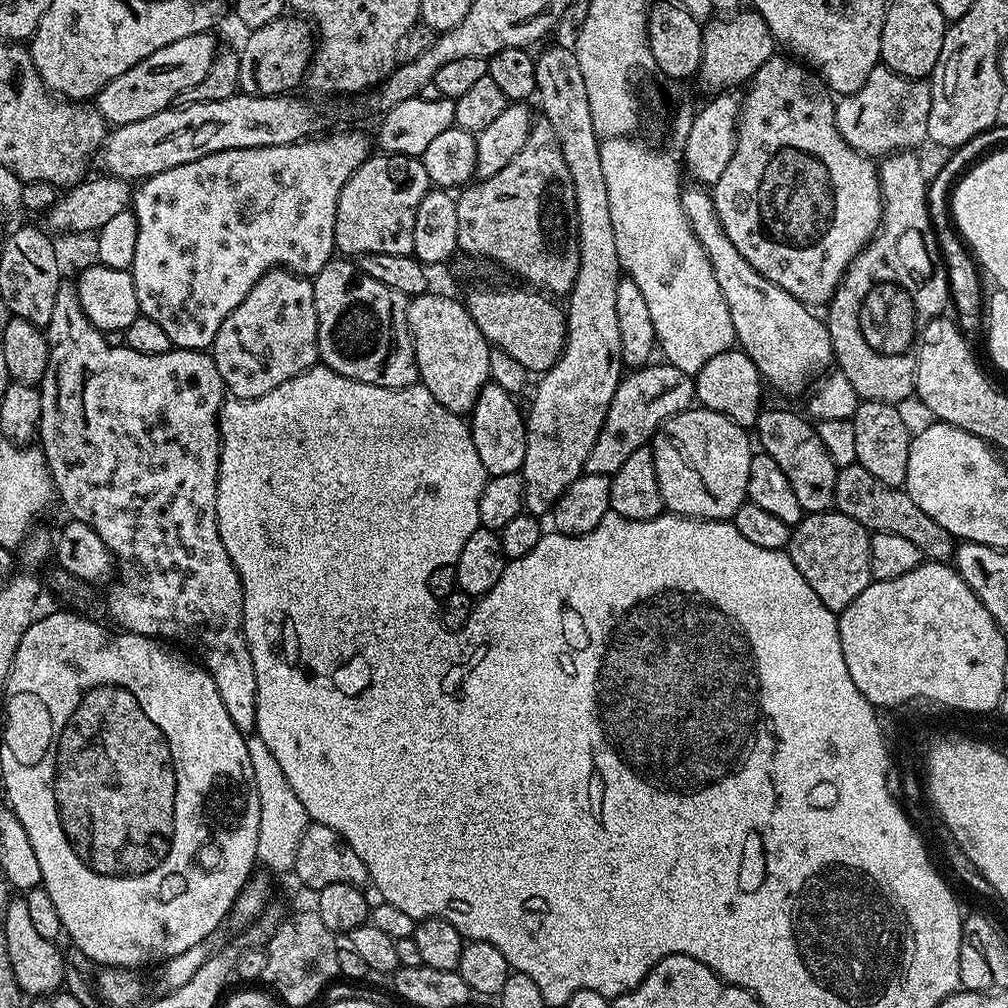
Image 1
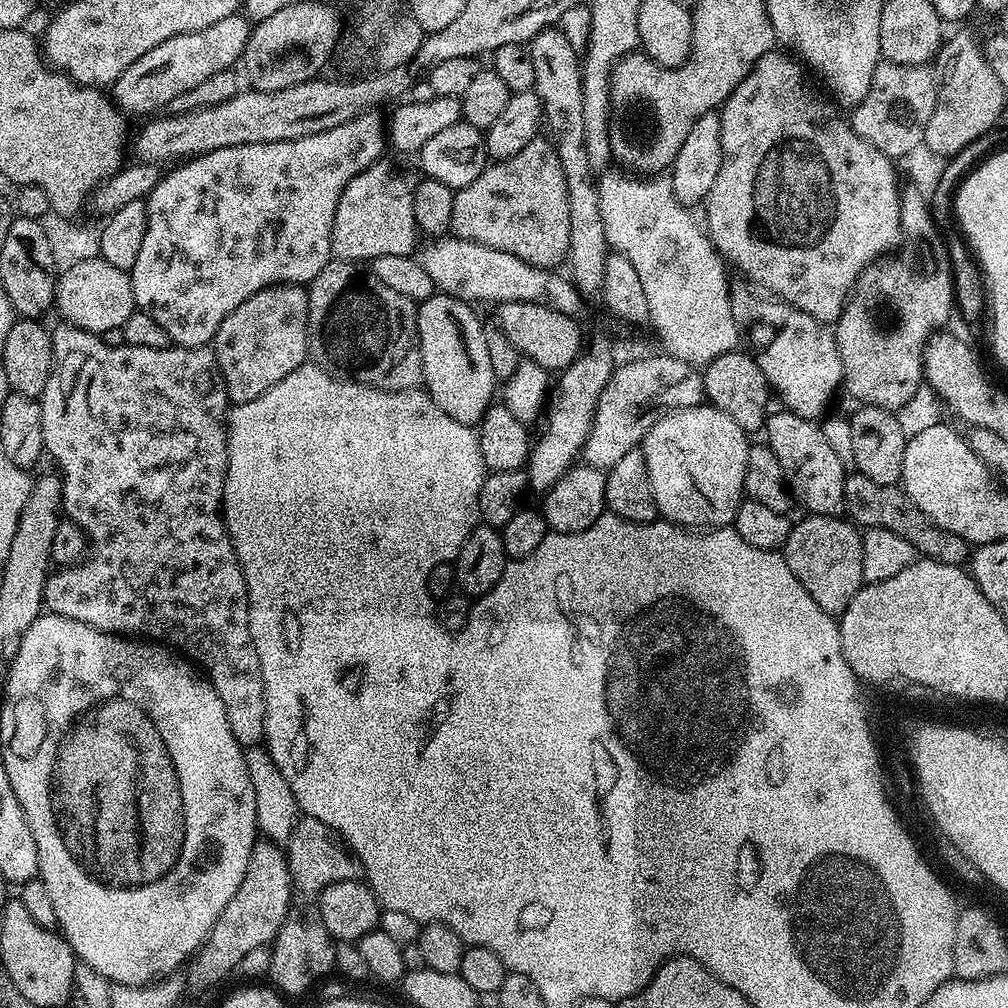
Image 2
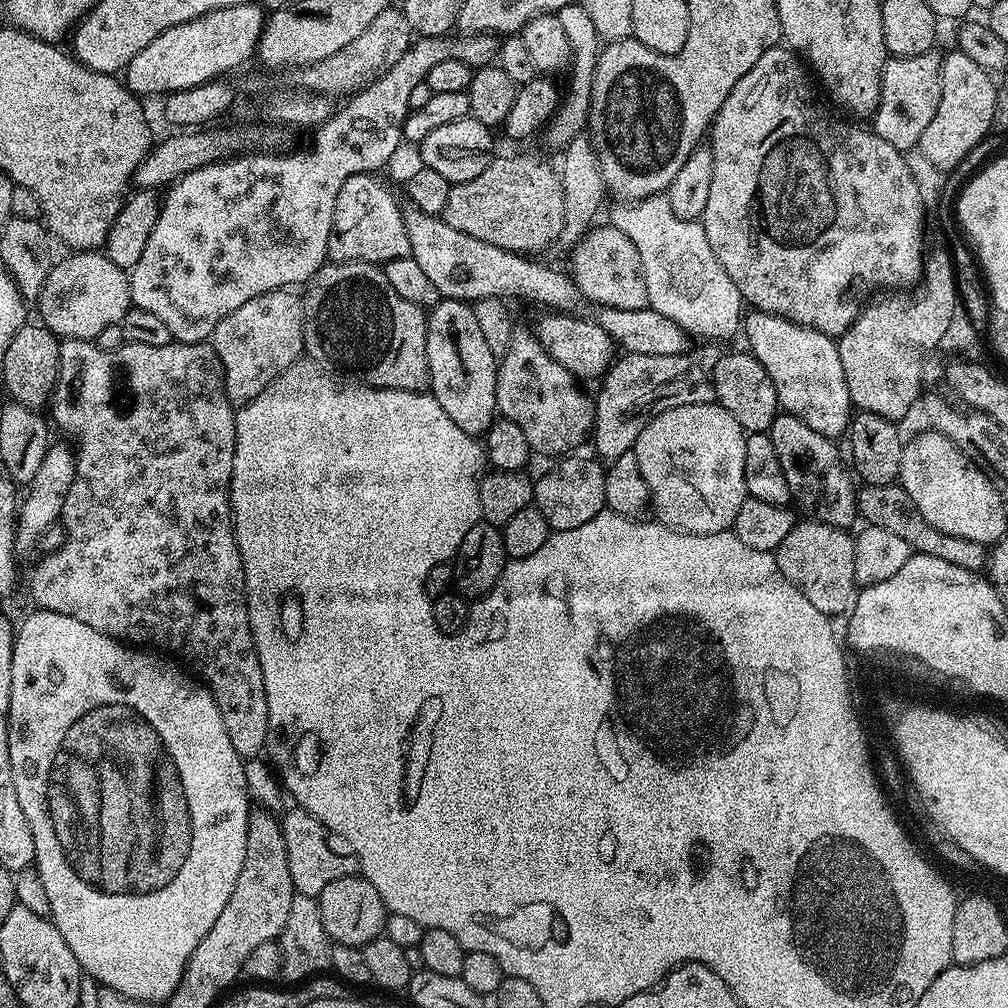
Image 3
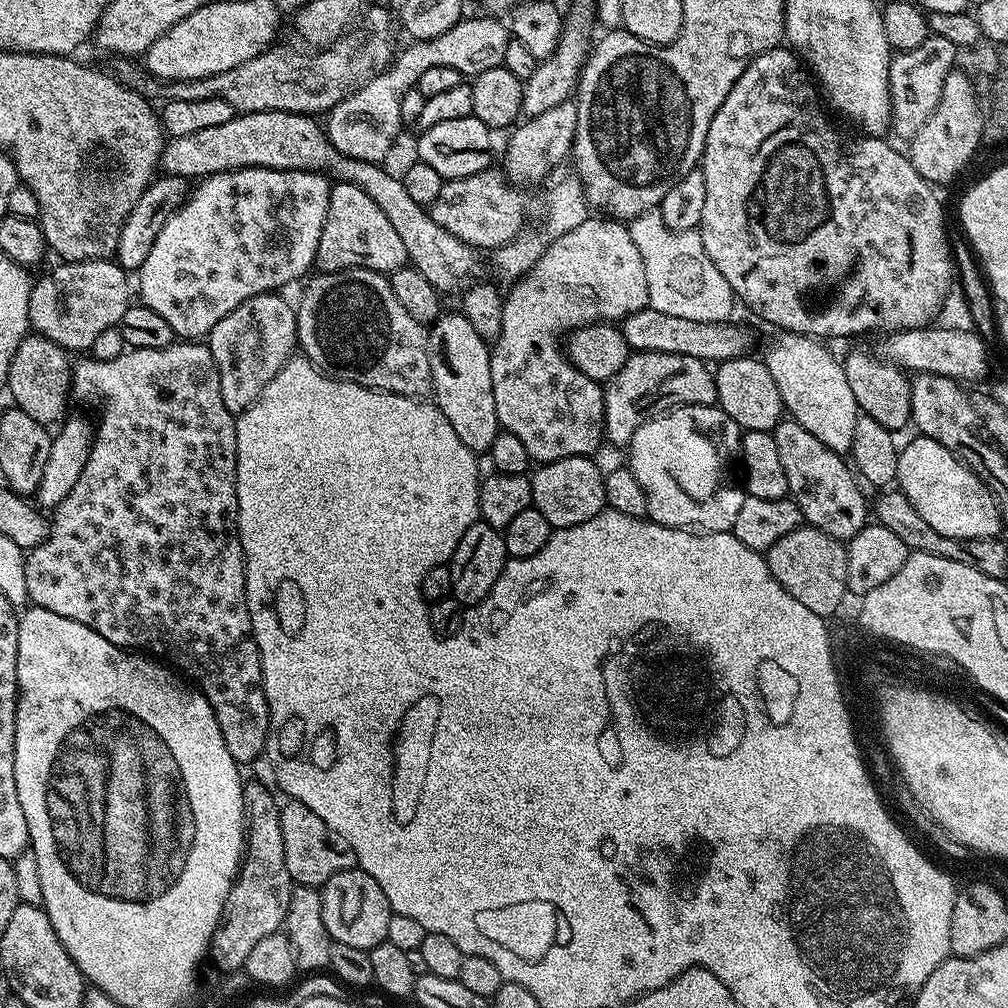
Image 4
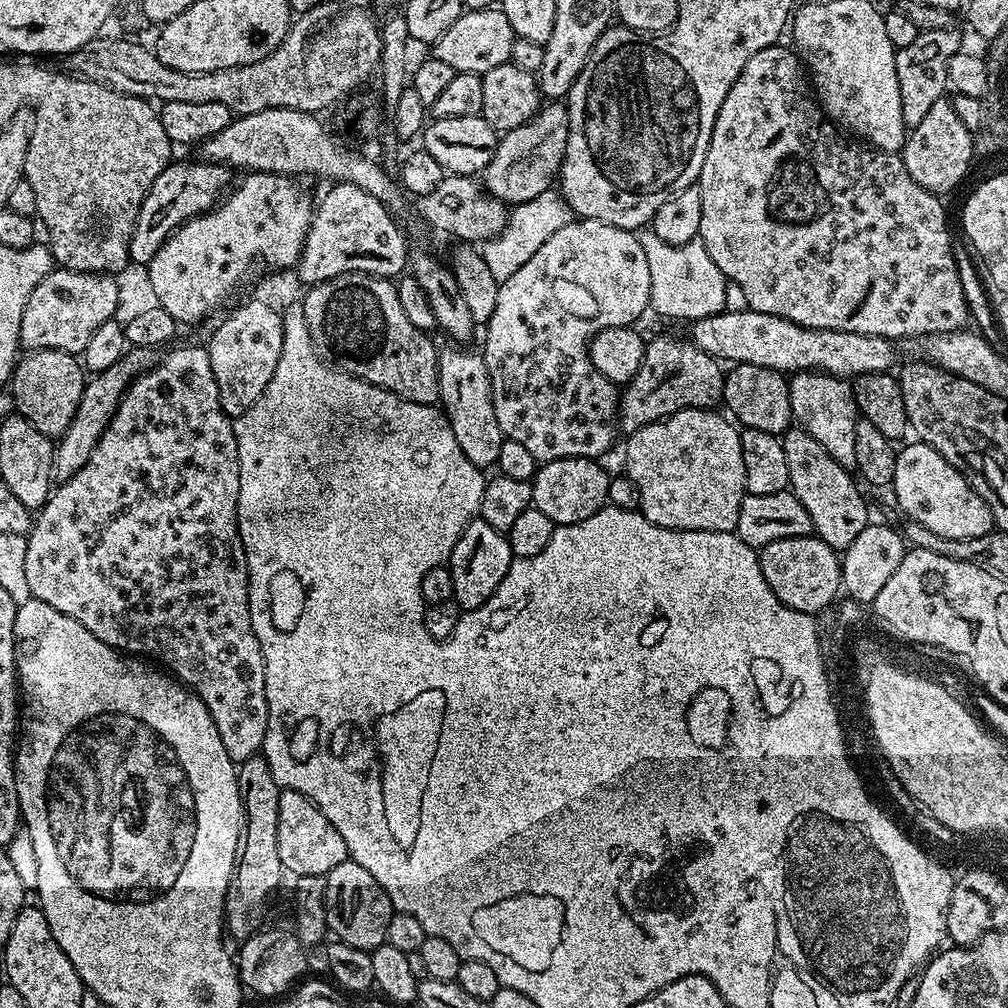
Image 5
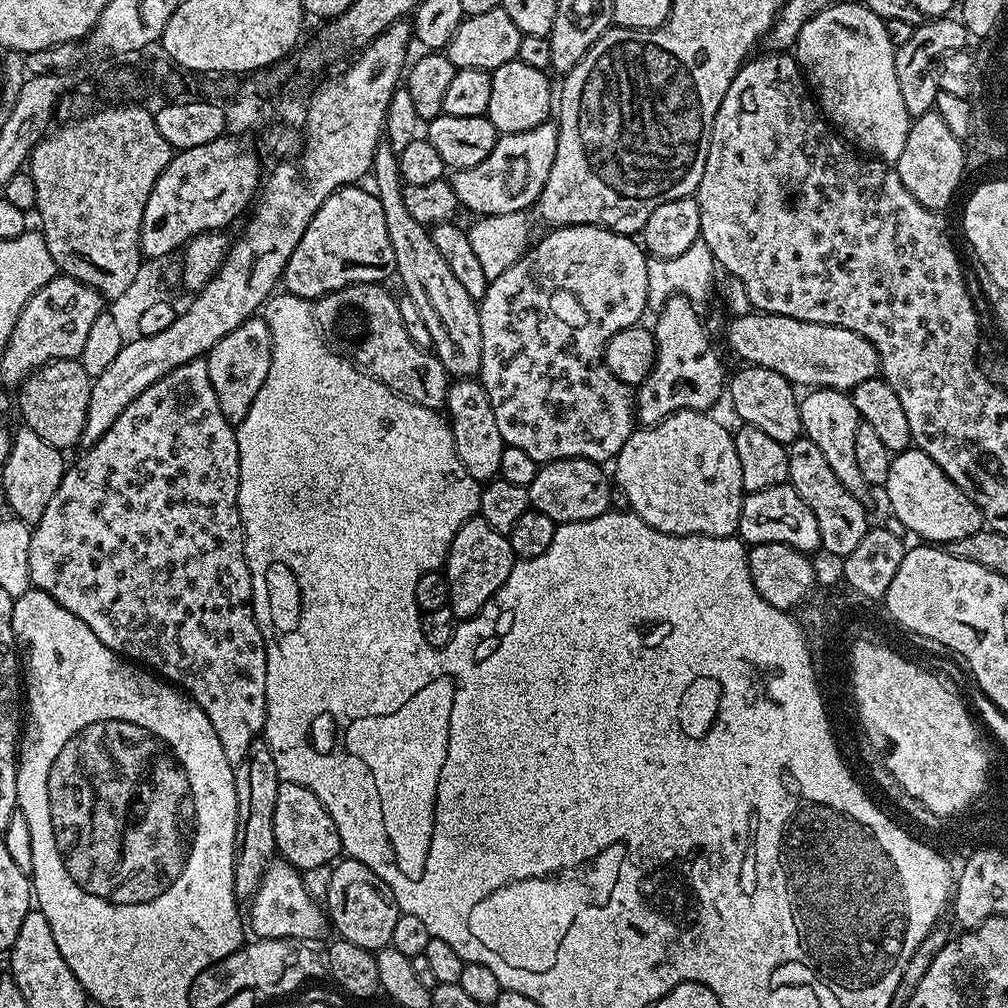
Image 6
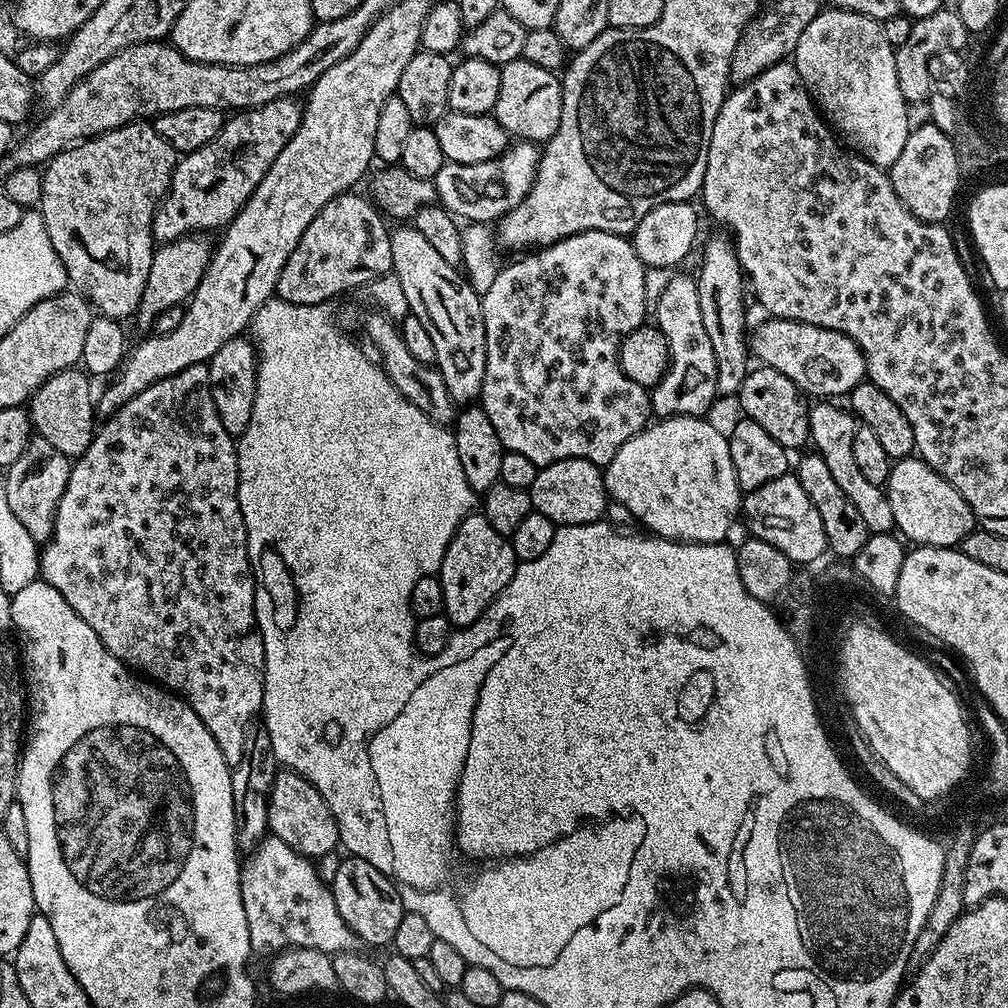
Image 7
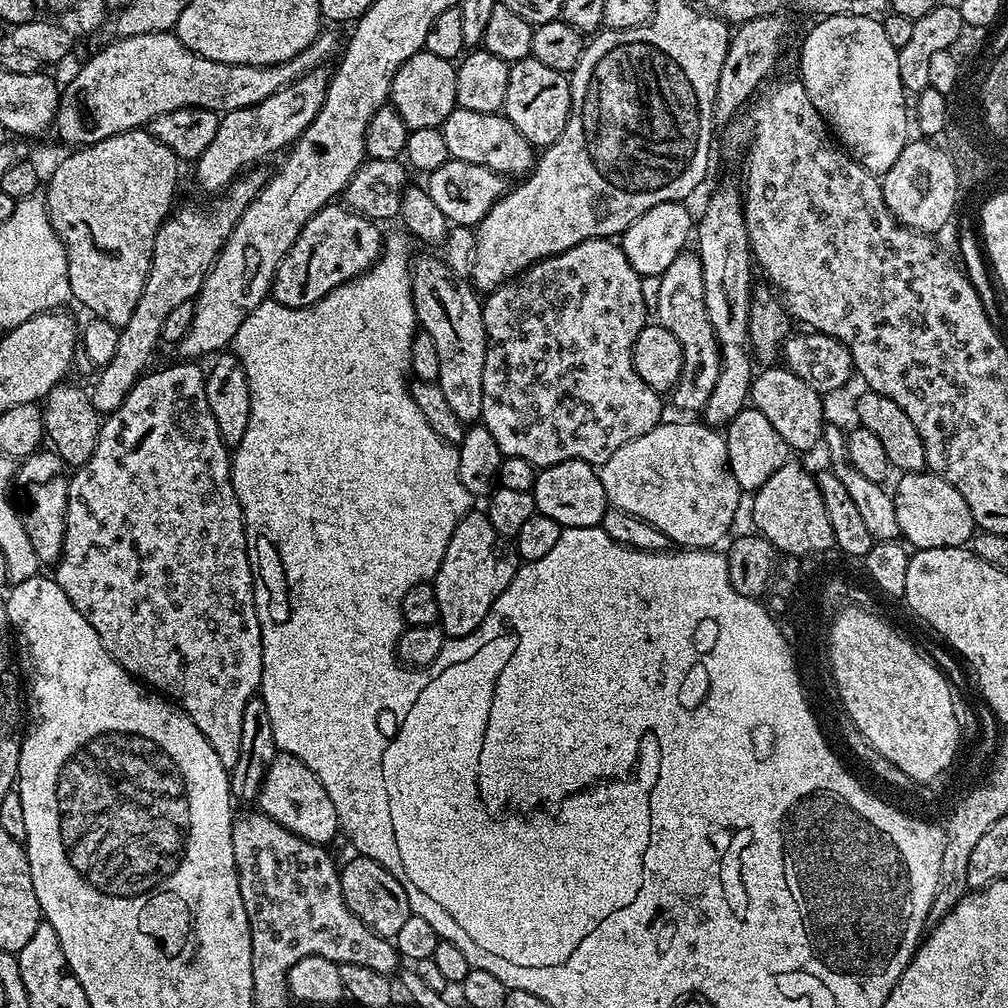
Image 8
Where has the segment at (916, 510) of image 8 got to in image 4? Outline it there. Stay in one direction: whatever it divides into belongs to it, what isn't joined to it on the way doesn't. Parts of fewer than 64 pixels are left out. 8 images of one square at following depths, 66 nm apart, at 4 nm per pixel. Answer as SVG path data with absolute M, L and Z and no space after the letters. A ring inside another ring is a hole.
M913 435L908 445L899 449L898 470L895 483L899 491L910 498L910 506L922 514L929 526L946 538L999 537L1002 521L1000 505L991 490L946 446L934 442L934 438Z

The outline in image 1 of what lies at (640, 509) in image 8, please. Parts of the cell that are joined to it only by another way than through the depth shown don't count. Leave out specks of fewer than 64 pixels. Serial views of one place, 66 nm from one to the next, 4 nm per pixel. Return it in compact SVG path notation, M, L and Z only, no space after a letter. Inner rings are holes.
M693 406L687 408L686 411L671 416L667 422L660 427L660 431L652 437L650 447L654 454L654 470L658 474L658 490L664 499L664 507L669 513L678 516L690 516L693 520L727 520L731 521L736 515L736 511L742 507L748 500L748 479L750 478L750 462L754 455L754 444L750 439L749 433L745 429L739 428L734 422L730 422L730 418L726 418L722 414L712 412L708 408Z

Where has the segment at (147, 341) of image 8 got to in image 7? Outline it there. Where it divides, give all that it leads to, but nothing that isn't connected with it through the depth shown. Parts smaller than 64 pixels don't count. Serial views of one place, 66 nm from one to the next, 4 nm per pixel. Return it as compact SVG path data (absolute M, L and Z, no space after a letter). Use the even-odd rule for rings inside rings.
M204 234L180 236L176 240L161 243L153 251L146 290L142 290L140 305L134 313L134 321L136 320L138 327L151 329L162 310L170 310L170 306L181 306L191 300L198 282L202 282L202 274L214 251L213 241L208 239Z

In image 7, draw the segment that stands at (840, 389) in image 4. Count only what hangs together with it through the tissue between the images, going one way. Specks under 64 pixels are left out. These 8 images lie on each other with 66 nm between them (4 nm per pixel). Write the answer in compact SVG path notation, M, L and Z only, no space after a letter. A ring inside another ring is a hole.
M816 402L809 407L808 421L810 434L808 435L811 447L820 455L822 462L826 462L831 476L838 481L838 486L848 495L850 502L858 509L862 522L866 522L869 533L892 532L896 527L894 510L890 510L888 493L881 485L870 482L858 470L854 458L854 434L858 421L847 407L839 408L836 402Z

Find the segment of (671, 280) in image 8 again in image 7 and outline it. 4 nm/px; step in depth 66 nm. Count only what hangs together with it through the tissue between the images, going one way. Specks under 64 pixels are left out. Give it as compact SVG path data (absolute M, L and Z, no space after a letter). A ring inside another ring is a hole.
M669 275L665 289L662 290L655 307L655 327L666 338L670 358L666 374L650 390L652 398L652 411L657 417L667 418L669 416L698 416L703 417L712 408L712 403L718 400L716 391L716 359L714 358L714 346L710 346L710 337L706 334L706 326L702 326L702 310L698 306L698 290L696 281L691 275L676 276Z

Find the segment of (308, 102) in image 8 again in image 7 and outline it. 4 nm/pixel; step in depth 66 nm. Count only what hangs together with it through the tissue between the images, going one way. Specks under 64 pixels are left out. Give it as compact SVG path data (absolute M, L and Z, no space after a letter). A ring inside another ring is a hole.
M285 98L237 111L225 119L222 130L206 146L183 153L172 171L168 194L152 219L153 241L167 242L180 236L208 234L211 228L227 228L298 130L302 108L296 102Z

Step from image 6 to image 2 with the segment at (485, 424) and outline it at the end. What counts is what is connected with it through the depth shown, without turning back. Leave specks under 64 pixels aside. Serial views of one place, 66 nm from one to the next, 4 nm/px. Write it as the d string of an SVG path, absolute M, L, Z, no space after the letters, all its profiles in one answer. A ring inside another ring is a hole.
M437 294L419 301L416 309L416 338L420 341L423 387L454 422L479 425L486 410L494 402L498 381L490 367L490 353L486 347L485 325L476 317L477 309L467 300Z

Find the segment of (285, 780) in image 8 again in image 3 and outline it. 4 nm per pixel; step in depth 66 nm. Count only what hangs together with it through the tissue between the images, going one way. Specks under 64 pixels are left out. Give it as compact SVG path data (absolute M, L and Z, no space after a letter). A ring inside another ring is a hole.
M292 806L292 809L282 816L282 827L286 842L286 858L290 862L290 878L299 895L319 897L320 892L326 890L326 886L330 886L330 882L338 882L338 878L357 875L356 857L347 851L339 852L334 845L328 844L328 829L306 809Z

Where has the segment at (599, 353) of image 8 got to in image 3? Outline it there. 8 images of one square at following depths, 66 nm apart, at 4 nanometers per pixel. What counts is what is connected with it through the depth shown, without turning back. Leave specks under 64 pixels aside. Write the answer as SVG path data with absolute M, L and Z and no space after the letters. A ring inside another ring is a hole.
M611 226L585 231L571 249L570 275L587 300L594 304L614 306L618 310L638 310L649 307L646 278L634 243ZM517 331L510 342L510 350L499 357L496 370L496 410L503 419L514 422L526 434L526 442L533 453L560 458L572 454L583 440L592 435L596 410L591 395L584 396L577 377L558 366L531 331Z

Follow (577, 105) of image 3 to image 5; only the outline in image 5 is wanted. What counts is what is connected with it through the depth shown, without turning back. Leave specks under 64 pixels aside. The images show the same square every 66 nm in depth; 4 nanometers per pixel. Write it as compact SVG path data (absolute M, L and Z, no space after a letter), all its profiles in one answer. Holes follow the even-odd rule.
M548 102L522 126L499 137L494 158L484 167L482 183L485 192L506 206L515 206L538 198L549 191L559 177L566 154L568 137L568 109L563 103Z

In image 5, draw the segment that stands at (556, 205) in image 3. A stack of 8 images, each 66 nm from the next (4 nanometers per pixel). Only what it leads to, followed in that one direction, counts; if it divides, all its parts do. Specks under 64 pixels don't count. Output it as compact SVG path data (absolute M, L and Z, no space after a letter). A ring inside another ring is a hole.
M445 175L442 182L438 182L435 190L430 190L430 194L419 197L415 201L416 212L432 228L437 228L440 232L445 232L448 236L453 236L456 242L483 242L496 236L506 226L509 209L500 200L493 198L489 192L485 192L484 185L479 179L471 176Z

